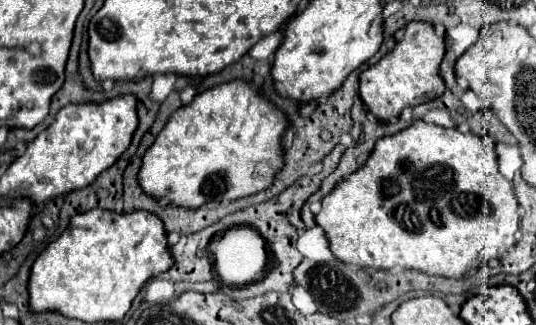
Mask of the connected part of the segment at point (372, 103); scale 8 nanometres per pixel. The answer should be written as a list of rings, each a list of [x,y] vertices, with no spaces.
[[[410,22],[404,32],[404,40],[396,44],[378,64],[360,74],[360,98],[368,110],[382,122],[400,116],[406,106],[418,106],[428,98],[444,94],[446,86],[440,76],[440,62],[444,58],[444,38],[436,36],[434,28],[426,22]]]

